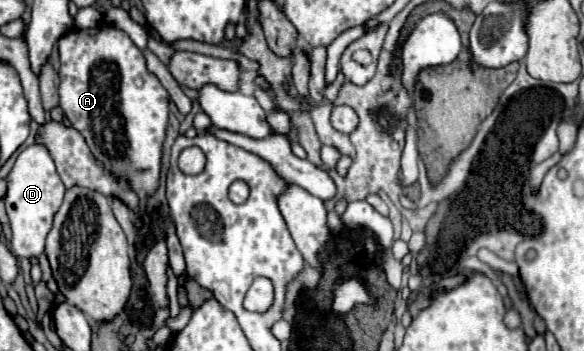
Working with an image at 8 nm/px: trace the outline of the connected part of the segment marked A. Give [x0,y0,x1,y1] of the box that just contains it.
[58,25,168,195]

